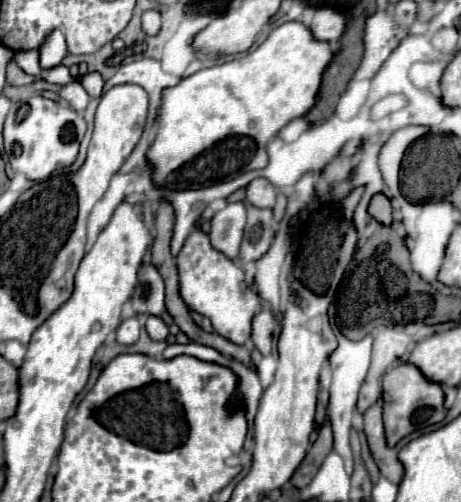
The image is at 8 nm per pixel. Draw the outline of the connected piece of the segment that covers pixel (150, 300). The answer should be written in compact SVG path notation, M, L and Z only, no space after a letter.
M146 262L138 276L138 286L132 294L132 306L142 316L162 316L164 306L164 280L158 270Z

